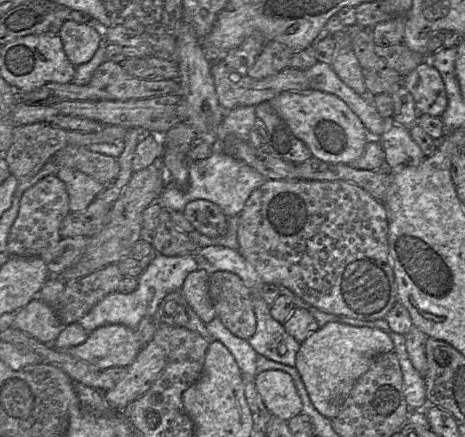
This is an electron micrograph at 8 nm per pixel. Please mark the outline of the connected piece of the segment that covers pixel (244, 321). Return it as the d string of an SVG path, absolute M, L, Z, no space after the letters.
M227 271L211 274L208 286L216 317L233 335L248 341L257 324L251 291Z

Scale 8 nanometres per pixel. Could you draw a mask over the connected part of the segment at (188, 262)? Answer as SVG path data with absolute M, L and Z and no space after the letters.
M156 253L138 278L138 286L132 293L122 294L115 291L108 294L77 323L87 333L91 333L101 326L111 324L121 324L131 329L136 329L143 318L155 317L163 298L172 291L181 289L188 274L198 269L198 264L193 255L165 256Z

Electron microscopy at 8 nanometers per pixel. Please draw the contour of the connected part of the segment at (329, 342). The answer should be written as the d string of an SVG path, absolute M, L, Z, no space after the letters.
M328 322L301 343L295 367L313 406L331 420L338 415L353 385L368 370L373 358L393 349L389 335L378 328Z

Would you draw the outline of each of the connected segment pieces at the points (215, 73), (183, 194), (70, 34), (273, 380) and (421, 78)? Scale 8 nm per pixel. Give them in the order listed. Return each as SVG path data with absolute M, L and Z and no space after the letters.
M217 59L213 61L211 74L214 79L218 101L226 111L242 106L256 106L285 91L306 91L310 89L304 70L290 67L262 80L255 80L249 76L239 75L237 72L232 71L223 61Z
M215 150L203 160L190 161L189 185L185 190L167 181L158 201L163 208L169 211L183 212L187 203L198 199L207 200L219 206L228 218L233 218L243 210L251 193L263 185L266 180L245 162L226 155L221 150Z
M66 20L60 28L64 52L74 66L89 62L102 43L102 30L93 21Z
M266 370L258 373L254 382L265 407L273 416L289 421L301 414L302 401L289 374Z
M429 61L405 76L402 85L412 95L419 114L442 116L448 105L445 84L440 72Z

